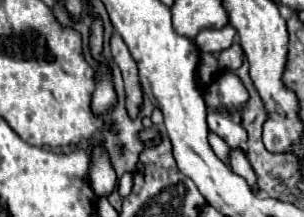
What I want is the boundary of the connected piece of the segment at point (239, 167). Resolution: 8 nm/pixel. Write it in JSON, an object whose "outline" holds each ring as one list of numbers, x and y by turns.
{"outline":[[231,149,229,151,229,167,231,167,231,171,235,175,243,177,251,187,255,187,257,177,255,177,253,169,249,167,249,161,247,161,247,157,245,157,245,153,241,149]]}

